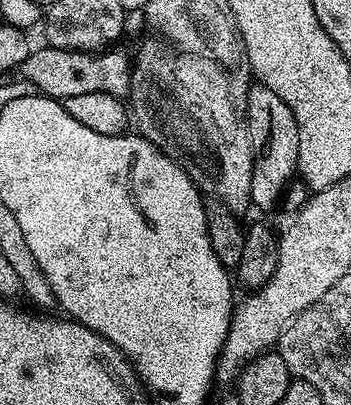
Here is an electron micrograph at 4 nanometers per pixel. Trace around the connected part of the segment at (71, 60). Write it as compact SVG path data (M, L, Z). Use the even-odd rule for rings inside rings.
M42 45L42 50L34 49L25 61L24 69L29 70L38 91L47 98L64 100L71 96L84 96L86 92L107 92L111 96L124 99L129 92L131 58L117 48L106 48L100 52L84 50L60 50L54 46Z

